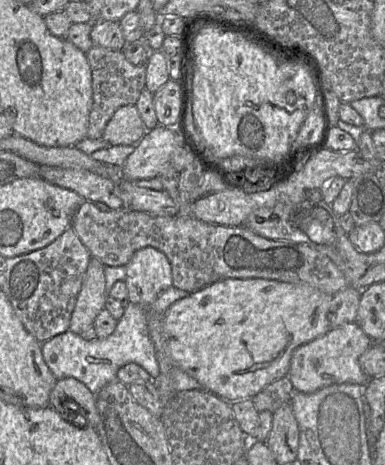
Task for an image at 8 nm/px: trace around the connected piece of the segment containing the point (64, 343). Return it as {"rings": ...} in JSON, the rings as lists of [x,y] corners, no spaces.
{"rings":[[[172,285],[164,290],[149,308],[128,302],[123,315],[117,321],[116,328],[105,338],[85,340],[70,330],[60,333],[41,343],[44,361],[56,379],[73,377],[85,384],[94,395],[106,384],[118,379],[116,375],[119,368],[130,362],[139,364],[152,378],[156,378],[160,370],[148,330],[148,319],[151,315],[163,318],[163,314],[174,302],[189,294]]]}

